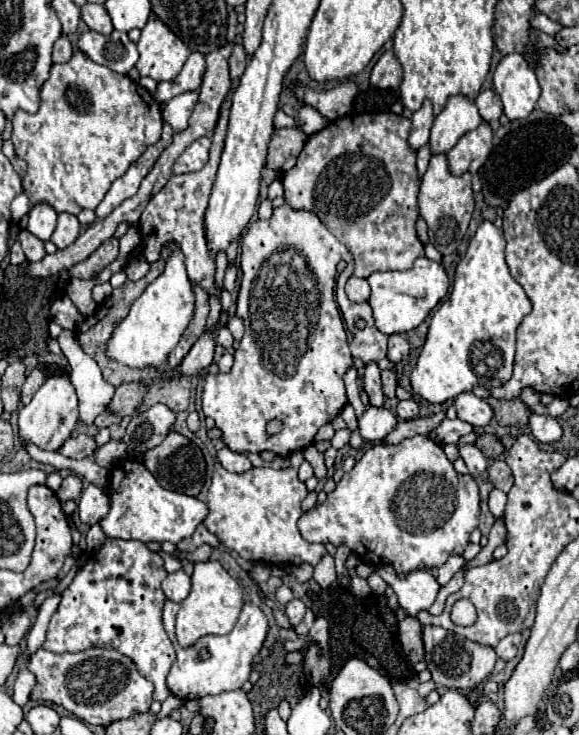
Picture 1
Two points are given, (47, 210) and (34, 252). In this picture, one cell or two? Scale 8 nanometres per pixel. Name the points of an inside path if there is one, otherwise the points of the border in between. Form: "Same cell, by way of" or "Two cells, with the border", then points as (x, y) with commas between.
Two cells, with the border (24, 227), (27, 230), (29, 230), (31, 234), (37, 236), (37, 238), (39, 240), (42, 240), (44, 243)

